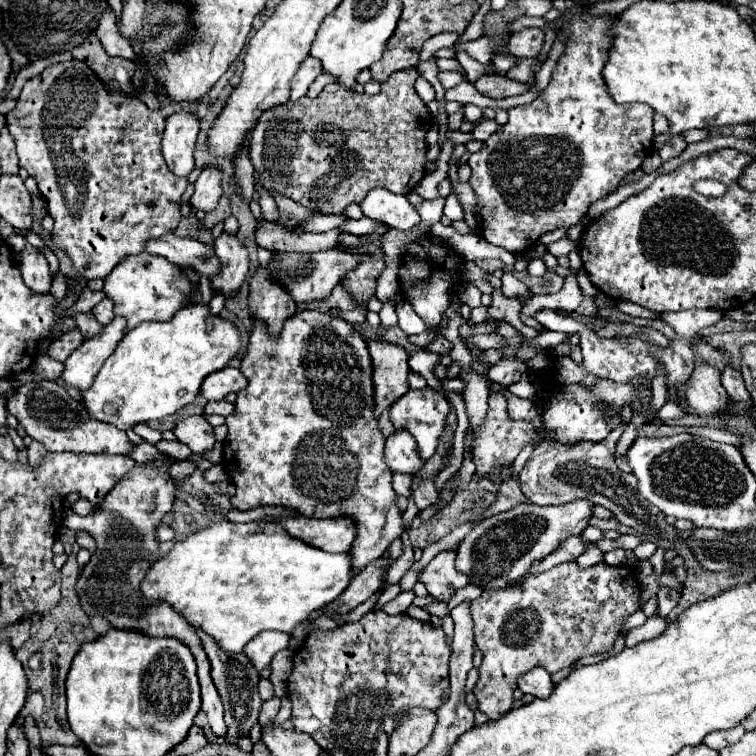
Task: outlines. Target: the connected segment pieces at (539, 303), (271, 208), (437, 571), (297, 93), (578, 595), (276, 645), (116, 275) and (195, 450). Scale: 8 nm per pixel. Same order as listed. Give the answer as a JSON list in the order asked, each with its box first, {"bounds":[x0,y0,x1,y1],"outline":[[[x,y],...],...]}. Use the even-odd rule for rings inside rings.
[{"bounds":[522,272,582,316],"outline":[[[576,272],[566,278],[562,290],[558,294],[534,295],[522,307],[522,313],[526,316],[534,316],[536,310],[552,308],[552,310],[568,310],[574,312],[582,304],[582,292],[578,288]]]},{"bounds":[253,180,278,222],"outline":[[[254,180],[253,184],[255,190],[262,194],[262,196],[260,196],[259,205],[260,208],[262,208],[262,212],[264,212],[264,220],[268,220],[268,222],[277,221],[278,206],[276,206],[274,198],[272,198],[272,196],[270,196],[262,186],[260,186],[258,180]]]},{"bounds":[420,550,468,602],"outline":[[[454,550],[438,552],[420,574],[420,582],[424,582],[428,594],[438,602],[448,602],[458,588],[468,584],[468,578],[454,568],[454,558]]]},{"bounds":[290,56,322,100],"outline":[[[308,56],[308,58],[300,64],[298,72],[294,74],[294,78],[292,78],[292,82],[290,82],[290,90],[292,90],[292,92],[290,92],[290,100],[298,100],[298,98],[306,96],[308,86],[314,82],[314,78],[316,78],[318,74],[322,74],[322,64],[320,64],[316,58]]]},{"bounds":[470,562,640,720],"outline":[[[564,562],[548,572],[528,576],[516,586],[506,590],[486,590],[480,598],[470,602],[470,612],[474,620],[476,644],[482,652],[480,678],[474,686],[474,696],[478,700],[478,710],[490,720],[498,720],[512,708],[512,692],[516,688],[516,678],[528,670],[540,666],[544,670],[558,672],[568,668],[576,660],[592,654],[608,652],[626,618],[640,608],[640,586],[636,580],[636,570],[632,566],[608,566],[604,562],[592,568],[578,568],[576,562]]]},{"bounds":[244,632,290,674],"outline":[[[260,632],[254,640],[250,640],[250,644],[246,644],[244,654],[260,674],[266,666],[270,666],[272,656],[284,650],[288,642],[290,642],[290,636],[284,632]]]},{"bounds":[102,252,192,330],"outline":[[[148,252],[126,256],[126,260],[118,262],[114,270],[106,276],[102,290],[106,298],[112,298],[114,312],[128,320],[128,330],[136,328],[140,322],[168,320],[168,316],[174,316],[178,308],[186,306],[186,298],[192,292],[190,282],[186,280],[186,276],[182,276],[176,264]]]},{"bounds":[174,416,216,456],"outline":[[[204,416],[180,418],[174,428],[174,434],[180,442],[190,446],[192,454],[196,454],[196,456],[204,456],[208,450],[212,450],[214,442],[216,442],[214,428],[206,422]]]}]

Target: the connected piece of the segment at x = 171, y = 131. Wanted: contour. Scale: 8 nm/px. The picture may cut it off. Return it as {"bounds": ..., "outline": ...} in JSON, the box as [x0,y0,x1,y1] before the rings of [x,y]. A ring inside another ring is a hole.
{"bounds":[162,112,200,176],"outline":[[[176,112],[166,120],[162,138],[162,156],[174,176],[188,176],[194,170],[194,144],[200,122],[192,112]]]}

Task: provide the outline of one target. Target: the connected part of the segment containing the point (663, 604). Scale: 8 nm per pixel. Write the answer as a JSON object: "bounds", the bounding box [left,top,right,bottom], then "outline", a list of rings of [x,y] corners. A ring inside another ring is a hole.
{"bounds":[657,587,680,618],"outline":[[[660,587],[657,593],[658,597],[658,614],[667,618],[671,610],[676,607],[680,599],[680,592],[668,587]]]}

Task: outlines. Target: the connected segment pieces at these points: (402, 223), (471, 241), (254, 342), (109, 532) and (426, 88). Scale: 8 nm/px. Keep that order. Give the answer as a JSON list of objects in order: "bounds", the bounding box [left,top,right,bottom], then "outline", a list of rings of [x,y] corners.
[{"bounds":[360,188,420,230],"outline":[[[386,188],[370,190],[360,206],[366,218],[382,222],[396,230],[410,230],[420,224],[420,214],[412,208],[408,198],[386,192]]]},{"bounds":[432,221,516,270],"outline":[[[440,221],[432,225],[432,236],[438,236],[446,241],[464,260],[476,262],[478,258],[500,258],[506,262],[506,266],[512,270],[516,256],[508,254],[504,248],[492,246],[490,242],[484,242],[480,234],[458,234],[452,226],[444,226]]]},{"bounds":[222,310,402,574],"outline":[[[304,310],[286,320],[282,334],[276,338],[266,332],[262,322],[254,324],[240,370],[248,386],[238,394],[234,412],[226,416],[228,436],[222,462],[236,486],[236,494],[230,498],[232,506],[236,510],[252,510],[282,504],[308,518],[352,518],[358,532],[350,556],[354,556],[354,574],[358,574],[402,534],[402,514],[396,506],[392,472],[382,456],[384,436],[372,414],[374,386],[366,342],[348,322],[316,310]]]},{"bounds":[64,456,226,738],"outline":[[[168,456],[146,462],[146,464],[138,464],[138,468],[132,468],[108,492],[108,496],[100,504],[102,508],[100,512],[88,514],[84,518],[74,514],[72,510],[64,512],[64,524],[68,528],[88,530],[98,544],[98,552],[90,558],[90,562],[84,566],[84,570],[78,576],[76,592],[88,616],[102,616],[110,622],[110,626],[118,630],[136,630],[154,638],[176,638],[182,644],[186,644],[198,664],[198,680],[202,688],[202,712],[208,716],[212,732],[218,738],[224,738],[226,724],[224,724],[222,700],[216,692],[216,686],[212,684],[210,662],[198,634],[168,604],[154,604],[154,608],[150,608],[148,600],[142,598],[142,592],[140,592],[142,578],[146,576],[154,558],[160,556],[158,540],[154,538],[156,526],[162,522],[162,516],[172,510],[172,504],[176,500],[176,494],[174,494],[176,484],[168,474],[170,466],[172,462]]]},{"bounds":[416,76,436,104],"outline":[[[418,76],[418,80],[416,80],[416,94],[420,96],[420,100],[422,100],[424,104],[428,104],[428,102],[432,102],[432,100],[436,98],[434,88],[432,88],[432,86],[428,84],[428,80],[422,78],[422,76]]]}]

